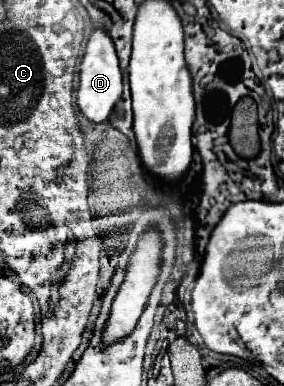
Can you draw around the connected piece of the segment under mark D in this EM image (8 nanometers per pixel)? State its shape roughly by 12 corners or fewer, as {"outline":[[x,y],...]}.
{"outline":[[94,28],[80,64],[78,108],[108,120],[122,72],[106,28]]}

